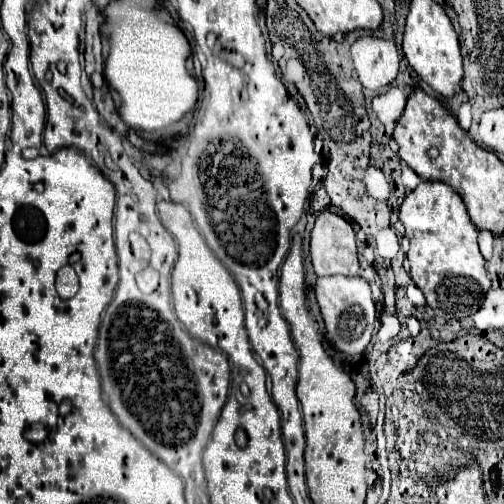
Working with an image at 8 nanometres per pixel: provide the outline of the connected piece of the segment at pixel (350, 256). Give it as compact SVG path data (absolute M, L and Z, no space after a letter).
M325 209L317 215L311 231L311 263L319 277L323 275L357 275L359 257L353 225Z

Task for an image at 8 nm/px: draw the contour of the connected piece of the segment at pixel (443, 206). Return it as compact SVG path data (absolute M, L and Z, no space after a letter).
M421 181L405 195L399 207L399 219L405 225L405 235L411 241L407 251L409 275L419 289L439 289L439 305L429 305L439 313L439 319L471 315L479 309L491 279L485 271L485 259L477 245L477 229L471 225L463 201L441 181Z

